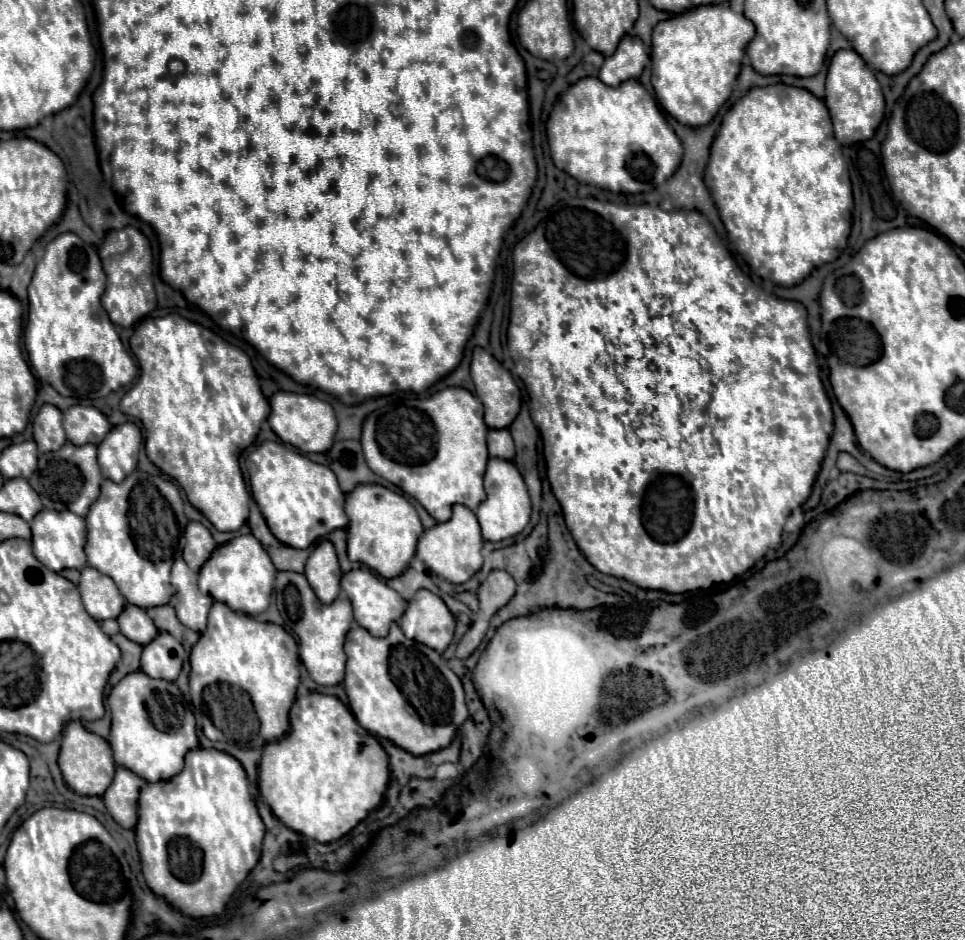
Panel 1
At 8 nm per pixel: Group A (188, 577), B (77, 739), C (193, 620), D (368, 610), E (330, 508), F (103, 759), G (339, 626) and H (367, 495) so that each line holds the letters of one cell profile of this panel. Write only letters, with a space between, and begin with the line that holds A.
A C
B F
D
E
G
H

